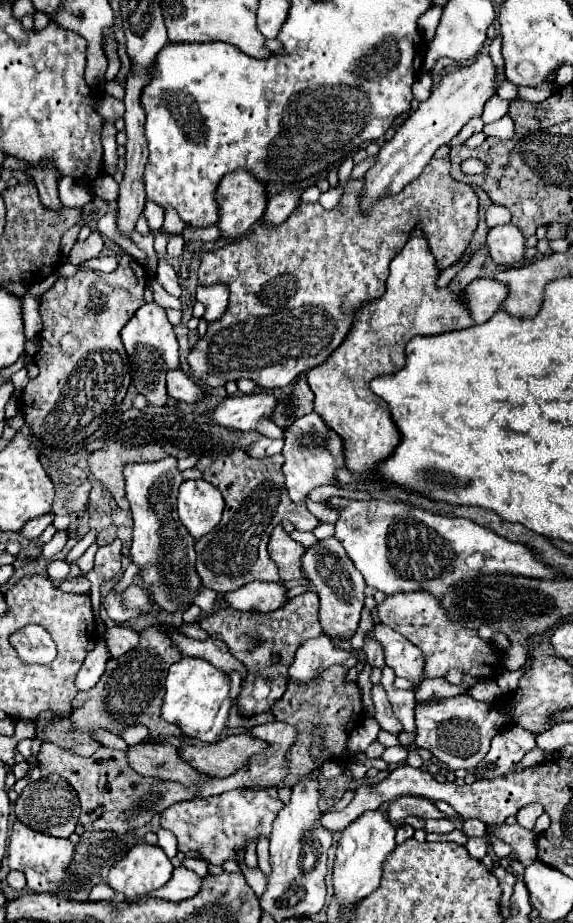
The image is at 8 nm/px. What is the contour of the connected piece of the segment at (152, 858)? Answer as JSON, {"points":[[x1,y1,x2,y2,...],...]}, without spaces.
{"points":[[137,844,109,870,109,886,125,900,133,900,165,886,171,872,173,864,159,846]]}

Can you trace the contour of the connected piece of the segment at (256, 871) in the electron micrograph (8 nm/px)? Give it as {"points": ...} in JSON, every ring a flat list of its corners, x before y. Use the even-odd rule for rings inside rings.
{"points":[[239,850,239,867,245,876,246,882,260,898,267,888,268,877,259,868,249,868,243,860,243,850]]}

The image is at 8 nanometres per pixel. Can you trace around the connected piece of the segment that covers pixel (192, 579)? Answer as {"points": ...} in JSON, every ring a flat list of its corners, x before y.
{"points":[[173,456,159,462,127,464,125,470,127,500,131,502,133,514,133,544,131,562,137,564,143,588,149,592,153,604,165,612,185,612,193,598,201,590,201,578,197,576,195,564,195,540,177,516,177,490,183,482]]}

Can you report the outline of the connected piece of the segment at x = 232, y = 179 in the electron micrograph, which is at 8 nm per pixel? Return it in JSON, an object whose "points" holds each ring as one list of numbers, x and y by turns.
{"points":[[235,170,231,174,225,174,223,180,221,180,221,184,219,184,219,188,217,188,215,200,219,204,219,222,217,222,217,228,221,232,221,238,225,238,225,240,243,236,261,218,261,214,267,208,265,186,261,182,253,180,253,176,249,172,245,172,245,170]]}

